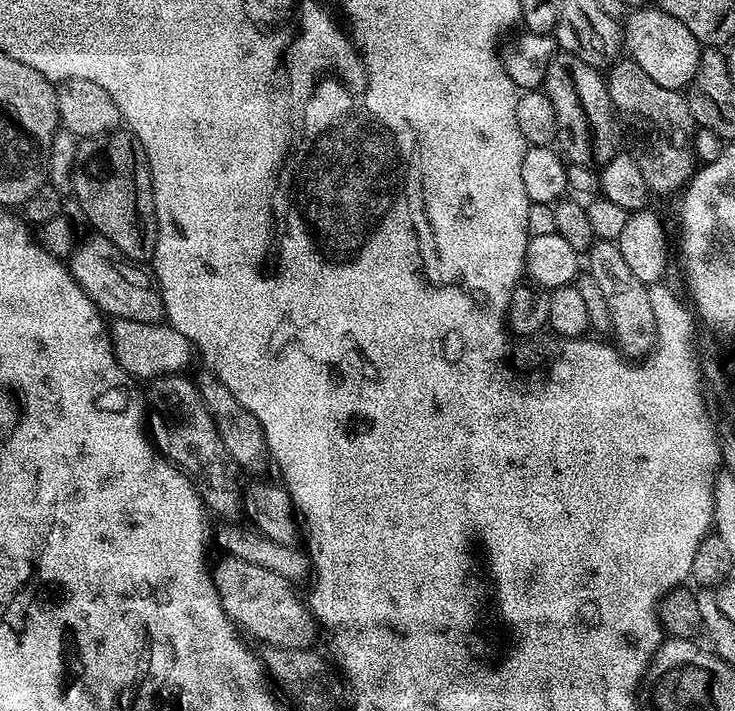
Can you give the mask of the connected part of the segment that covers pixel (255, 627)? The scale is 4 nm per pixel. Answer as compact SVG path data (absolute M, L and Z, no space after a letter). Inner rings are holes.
M221 555L217 564L211 565L212 581L218 590L218 598L232 619L233 624L257 636L264 644L281 644L283 648L307 645L314 629L314 620L305 603L296 597L290 581L266 566L254 566L242 562L242 558Z

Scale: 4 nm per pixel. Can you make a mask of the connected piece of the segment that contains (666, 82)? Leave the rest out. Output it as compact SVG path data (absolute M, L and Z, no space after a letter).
M659 7L633 9L625 17L622 38L629 57L638 62L658 86L681 91L697 73L702 45L684 23Z

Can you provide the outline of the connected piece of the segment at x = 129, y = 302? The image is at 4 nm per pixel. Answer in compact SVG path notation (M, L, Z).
M99 234L91 235L85 240L83 237L73 247L70 257L72 276L78 286L82 286L82 290L95 302L96 307L109 317L157 323L164 316L164 303L153 273L122 254L122 250L118 250L118 246L110 242L110 238Z

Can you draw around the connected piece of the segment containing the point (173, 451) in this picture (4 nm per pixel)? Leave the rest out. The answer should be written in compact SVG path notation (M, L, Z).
M169 374L155 377L147 388L146 428L156 451L177 465L192 481L205 509L228 512L224 514L232 514L235 508L239 509L242 484L236 481L237 465L226 450L214 426L214 418L210 418L210 410L206 410L195 383L189 377L187 380L184 374Z

